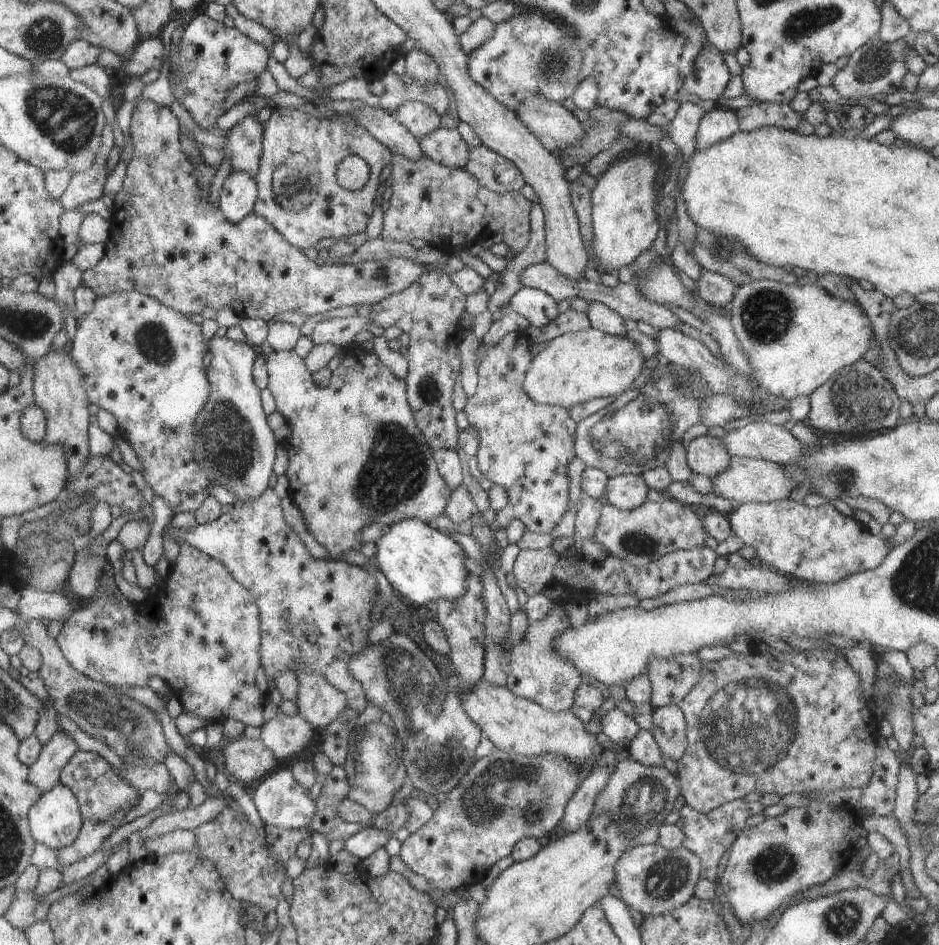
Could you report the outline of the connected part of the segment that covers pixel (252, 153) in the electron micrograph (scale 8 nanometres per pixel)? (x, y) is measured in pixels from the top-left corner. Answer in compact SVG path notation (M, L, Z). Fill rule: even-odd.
M250 114L230 130L226 130L228 140L224 158L230 160L232 172L242 172L250 178L258 173L259 159L263 148L265 124L258 120L258 115Z

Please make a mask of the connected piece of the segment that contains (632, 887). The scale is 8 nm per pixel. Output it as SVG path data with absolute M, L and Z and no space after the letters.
M649 837L626 850L614 864L615 884L621 892L622 902L644 917L662 917L666 912L670 913L670 910L676 910L690 902L695 896L694 888L701 878L700 870L700 860L690 850L683 847L668 850Z

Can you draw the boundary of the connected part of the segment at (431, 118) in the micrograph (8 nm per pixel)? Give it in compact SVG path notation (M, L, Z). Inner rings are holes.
M408 100L402 106L394 110L393 116L400 122L416 139L426 136L428 132L438 130L442 124L438 115L428 104L418 100Z

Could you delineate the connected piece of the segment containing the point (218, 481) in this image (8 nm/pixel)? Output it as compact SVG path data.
M226 335L215 337L208 342L208 353L212 362L206 370L206 380L210 384L210 394L206 404L192 426L192 440L194 440L194 460L202 474L214 486L222 486L235 496L238 502L248 502L262 495L269 487L270 476L276 460L276 449L279 443L267 422L264 413L260 390L253 380L253 363L257 354L253 352L250 344L234 342Z

